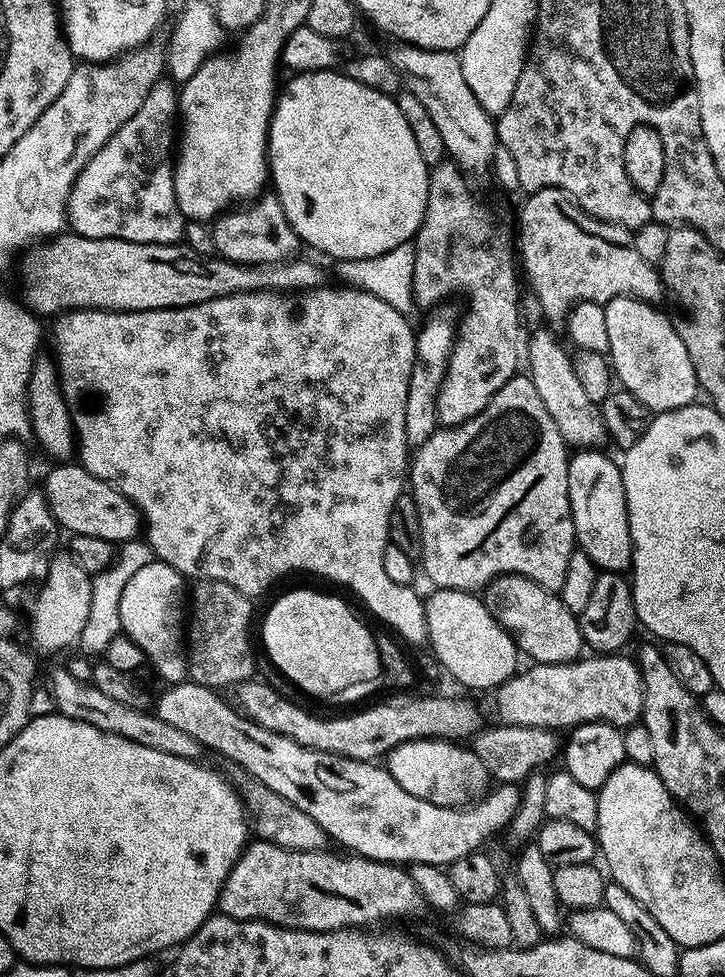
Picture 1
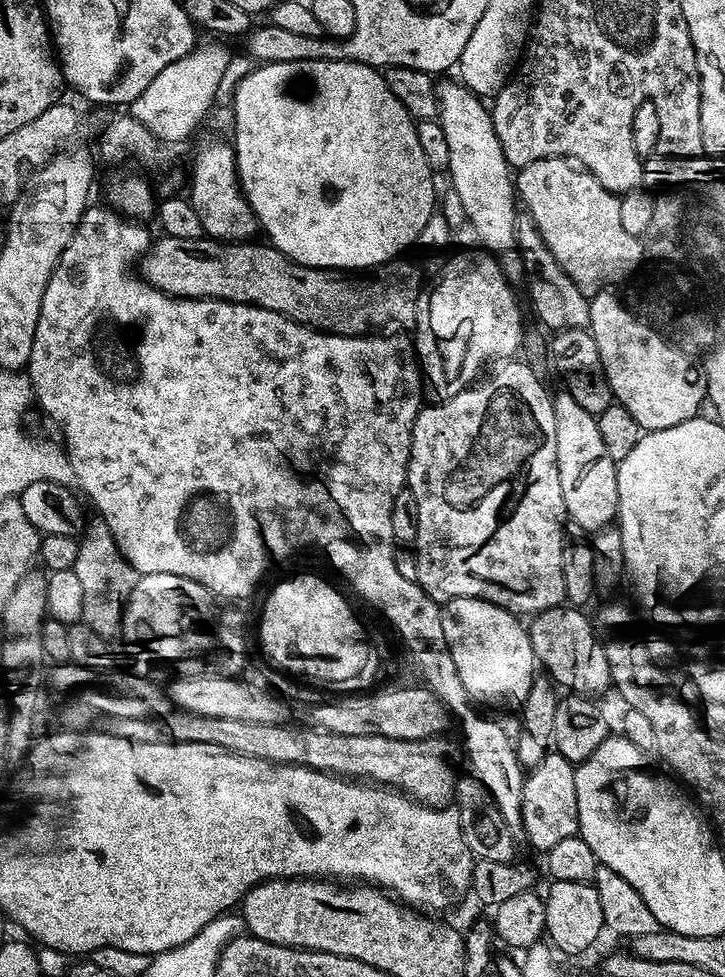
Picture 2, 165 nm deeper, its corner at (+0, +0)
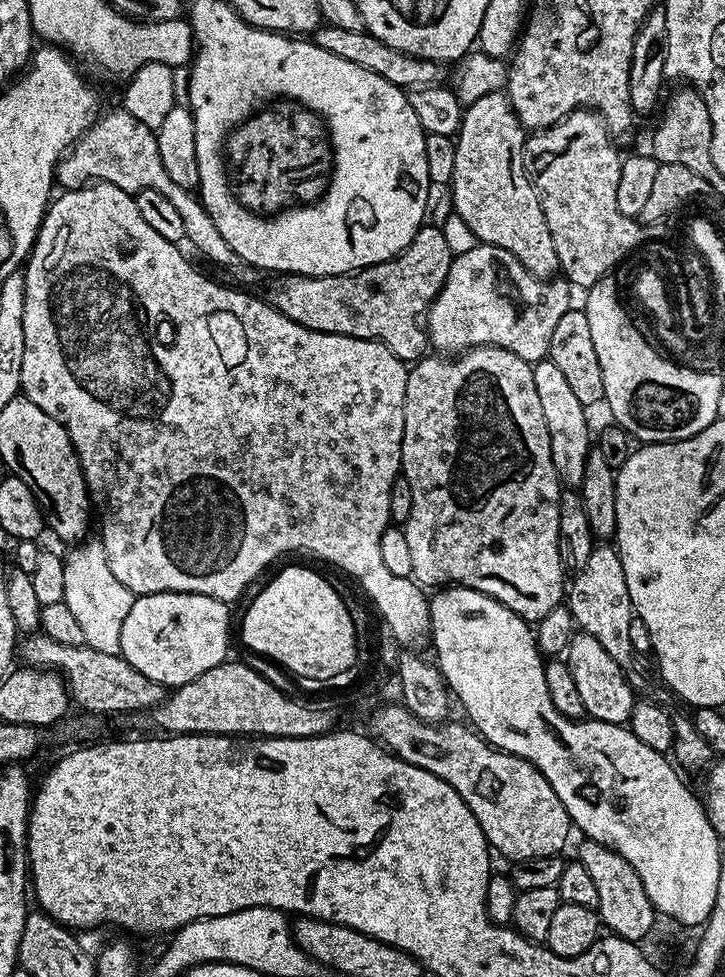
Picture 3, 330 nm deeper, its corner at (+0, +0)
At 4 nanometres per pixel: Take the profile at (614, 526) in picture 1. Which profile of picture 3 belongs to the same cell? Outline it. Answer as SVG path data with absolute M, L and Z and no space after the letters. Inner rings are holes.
M550 358L535 361L532 373L534 374L534 384L538 390L538 398L542 401L542 412L550 434L556 472L565 485L583 485L590 451L590 445L588 445L589 413L582 406L582 402L578 402L576 395L570 391L570 385L566 382L562 370L558 370L558 366L554 366L554 362Z

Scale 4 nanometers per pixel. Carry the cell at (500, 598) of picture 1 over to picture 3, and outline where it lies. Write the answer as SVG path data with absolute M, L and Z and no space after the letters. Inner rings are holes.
M577 634L568 645L566 663L570 674L574 674L574 683L578 685L578 694L582 698L584 711L593 720L627 725L632 717L634 703L633 685L630 683L623 667L606 650L602 650L602 642L598 638Z

